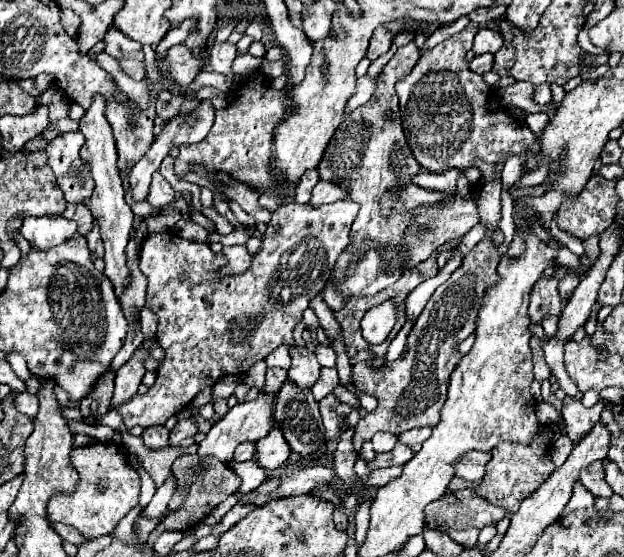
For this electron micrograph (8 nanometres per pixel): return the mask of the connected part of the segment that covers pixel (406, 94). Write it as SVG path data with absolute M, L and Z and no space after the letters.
M471 22L463 32L431 50L425 50L413 72L397 84L407 142L419 164L435 174L447 168L463 172L475 158L495 162L499 156L509 158L517 154L523 162L523 148L531 148L531 144L535 144L535 134L525 121L507 118L507 114L495 114L489 96L491 88L483 76L469 70L465 56L471 50L477 30L479 24Z

